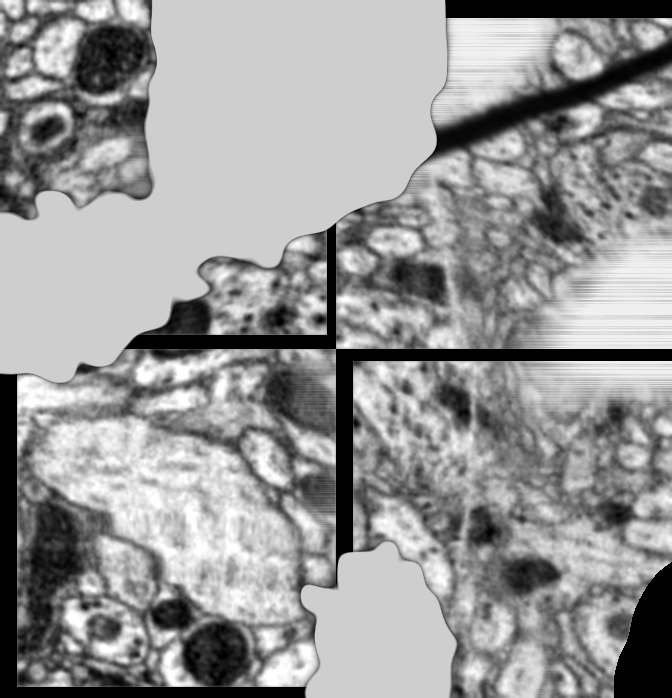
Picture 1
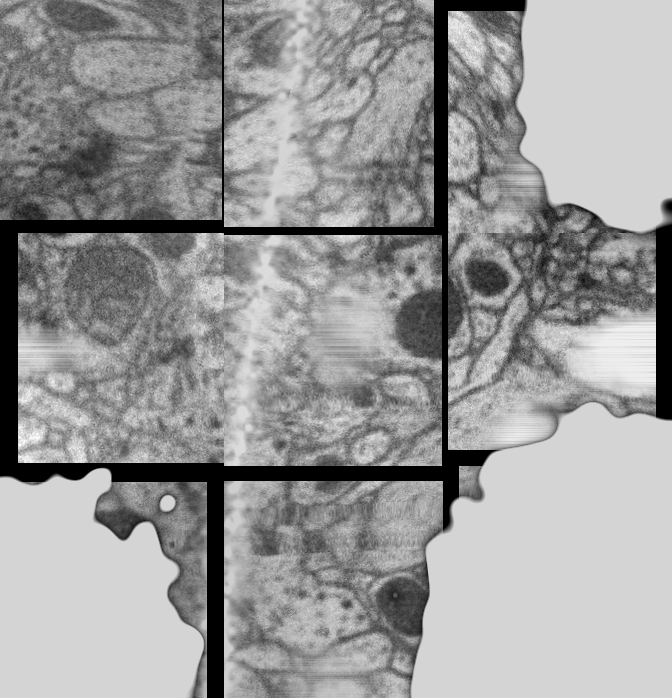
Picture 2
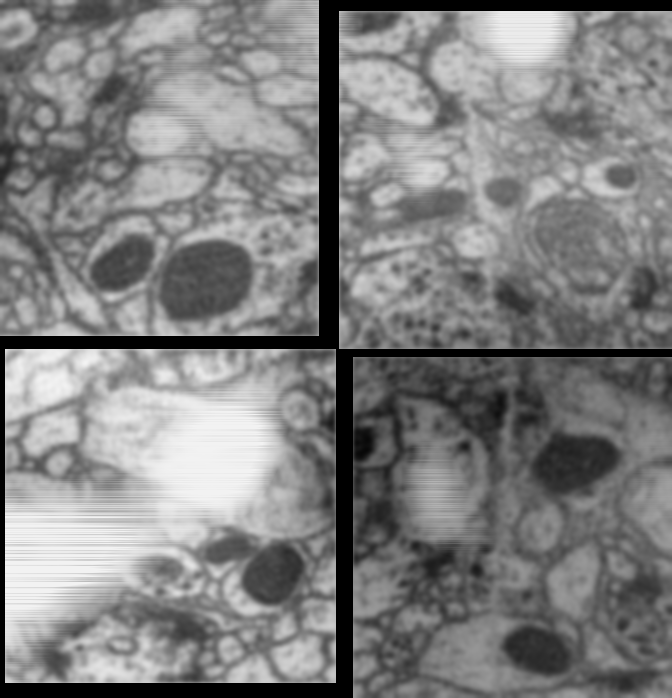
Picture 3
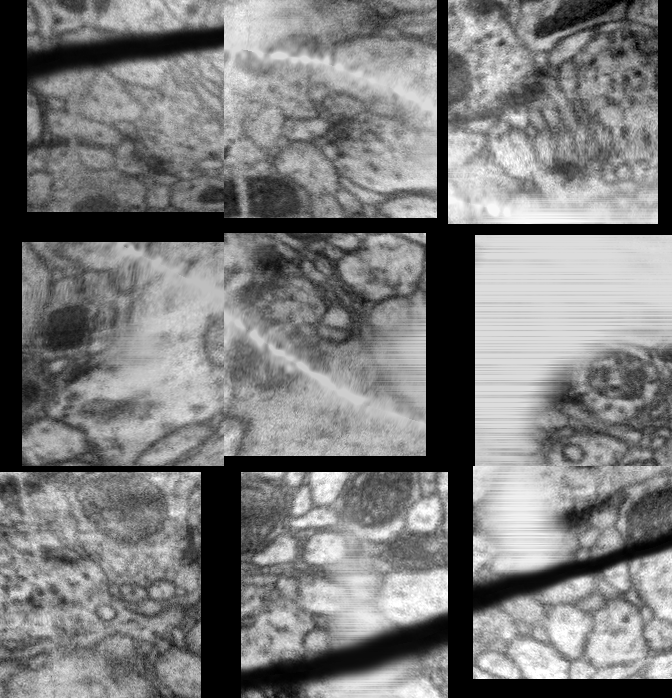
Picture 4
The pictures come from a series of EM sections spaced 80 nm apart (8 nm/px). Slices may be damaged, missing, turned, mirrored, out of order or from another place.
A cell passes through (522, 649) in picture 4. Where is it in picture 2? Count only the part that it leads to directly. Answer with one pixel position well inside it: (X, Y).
(351, 214)

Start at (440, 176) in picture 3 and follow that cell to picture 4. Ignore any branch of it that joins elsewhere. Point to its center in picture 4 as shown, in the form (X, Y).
(669, 671)

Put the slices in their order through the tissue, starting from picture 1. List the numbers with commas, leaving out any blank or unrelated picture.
1, 3, 2, 4

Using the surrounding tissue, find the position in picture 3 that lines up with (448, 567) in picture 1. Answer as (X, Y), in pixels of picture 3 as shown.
(495, 458)

